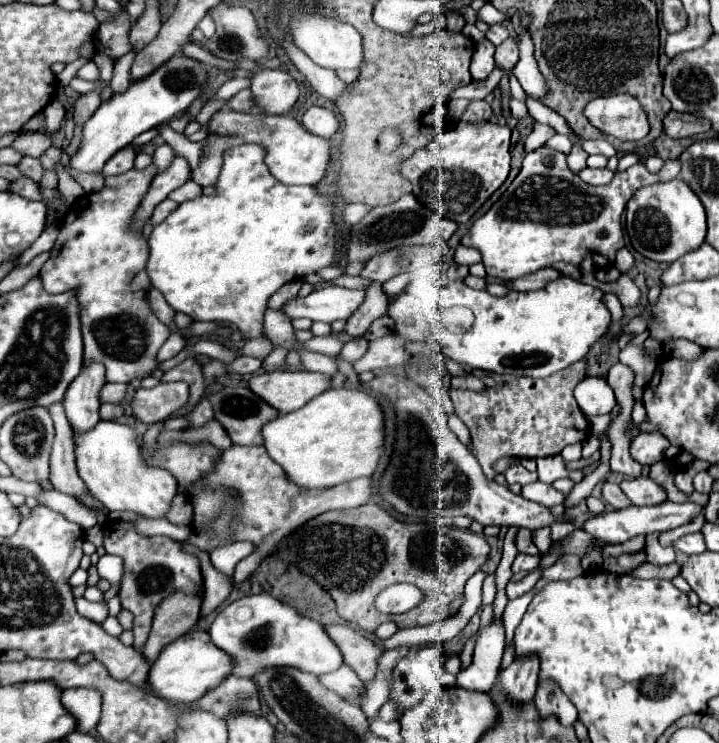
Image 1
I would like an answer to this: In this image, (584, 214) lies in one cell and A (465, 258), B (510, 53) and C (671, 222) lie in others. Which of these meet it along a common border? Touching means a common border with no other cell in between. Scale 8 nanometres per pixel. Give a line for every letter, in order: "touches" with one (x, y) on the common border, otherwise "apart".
A: touches (474, 249)
B: apart
C: touches (647, 185)

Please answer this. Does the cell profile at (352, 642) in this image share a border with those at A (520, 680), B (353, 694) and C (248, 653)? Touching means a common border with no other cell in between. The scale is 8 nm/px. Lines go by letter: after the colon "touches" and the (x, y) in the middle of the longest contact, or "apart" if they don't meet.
A: apart
B: touches (355, 673)
C: touches (335, 643)

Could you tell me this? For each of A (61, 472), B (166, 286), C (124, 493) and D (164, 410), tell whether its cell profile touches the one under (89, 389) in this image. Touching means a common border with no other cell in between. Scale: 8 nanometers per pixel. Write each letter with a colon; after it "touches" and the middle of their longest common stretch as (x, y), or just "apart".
A: touches (66, 417)
B: apart
C: touches (86, 431)
D: apart

